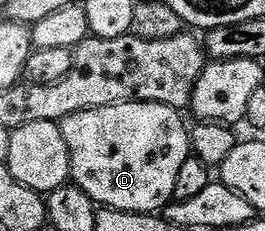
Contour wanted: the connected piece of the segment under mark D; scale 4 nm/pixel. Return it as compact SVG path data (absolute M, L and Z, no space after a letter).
M118 102L93 108L92 110L81 110L66 114L59 122L61 136L65 138L65 148L69 152L69 164L71 165L71 182L86 192L100 207L108 210L120 210L121 212L133 212L134 214L155 214L160 208L172 201L177 184L177 172L181 172L181 164L185 164L187 158L192 157L191 135L188 123L183 123L184 115L178 110L169 108L165 104L153 104L152 102Z

